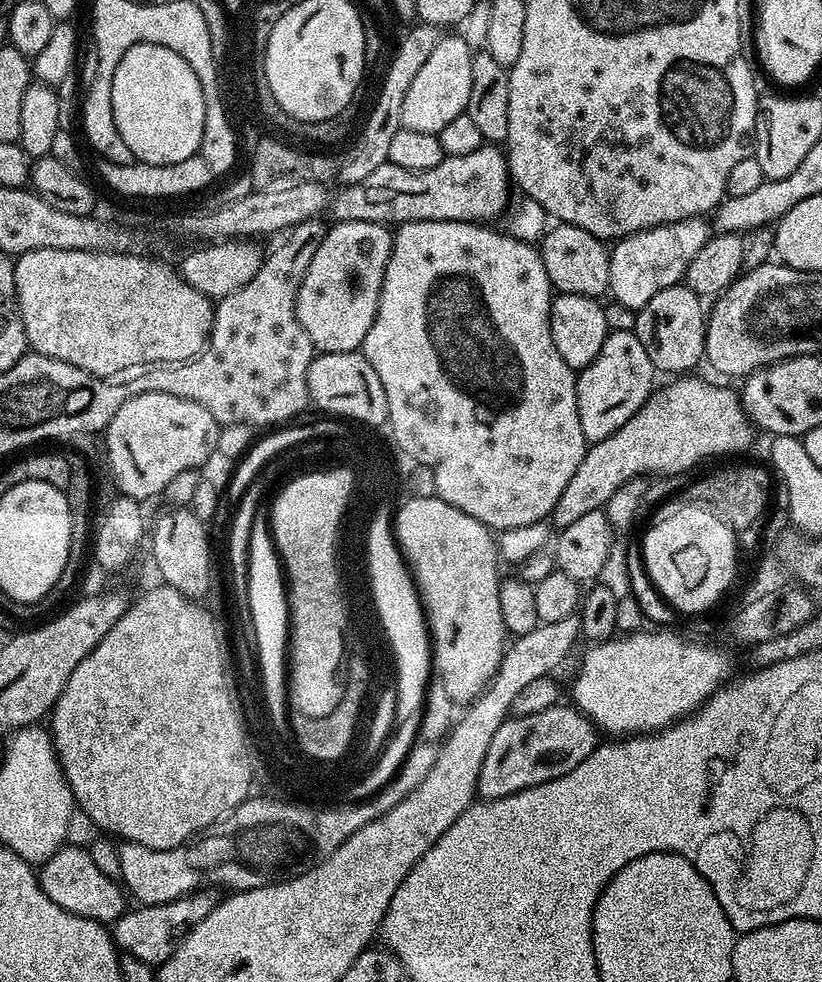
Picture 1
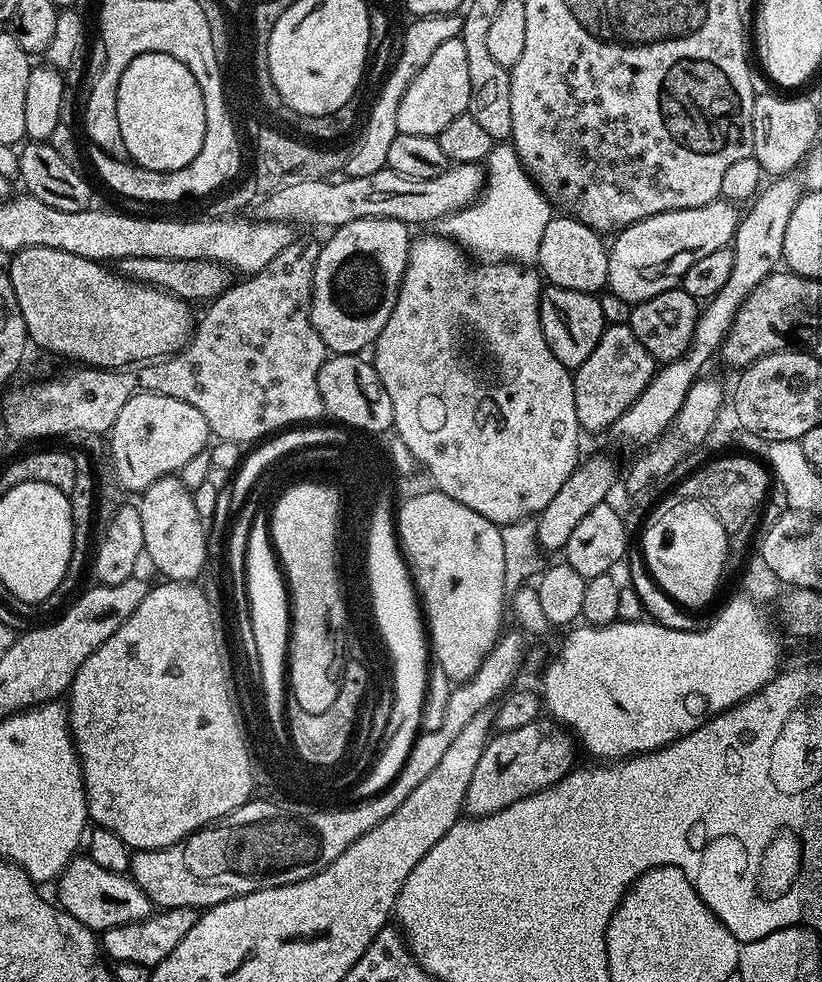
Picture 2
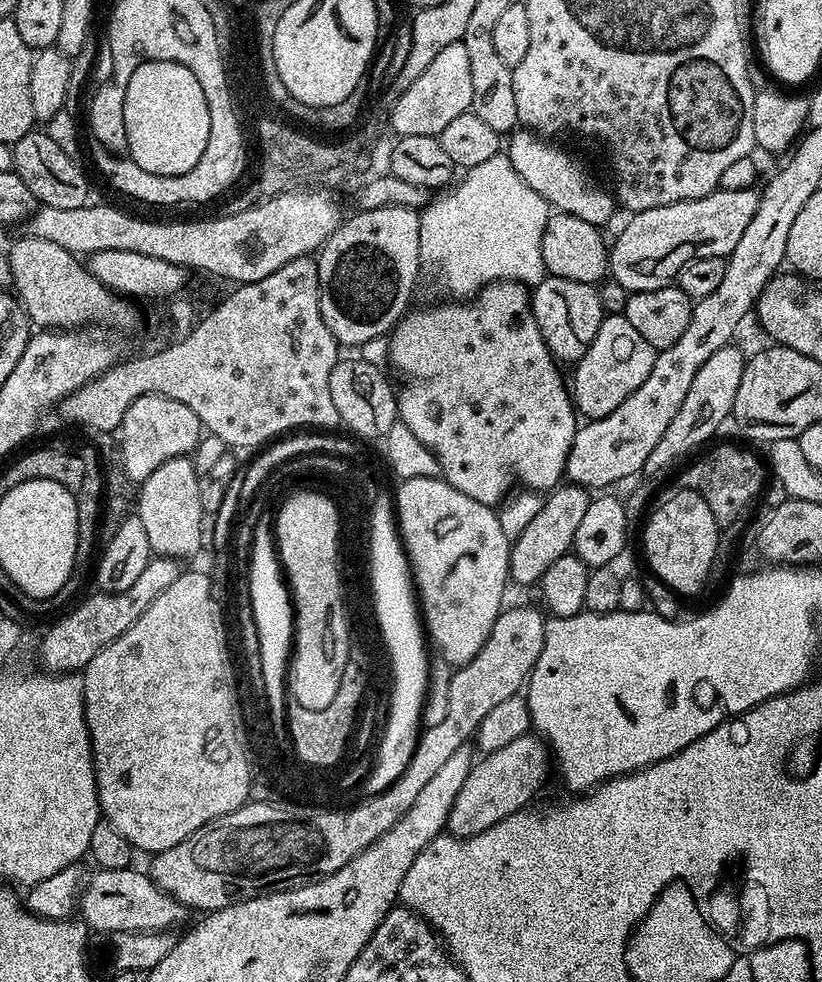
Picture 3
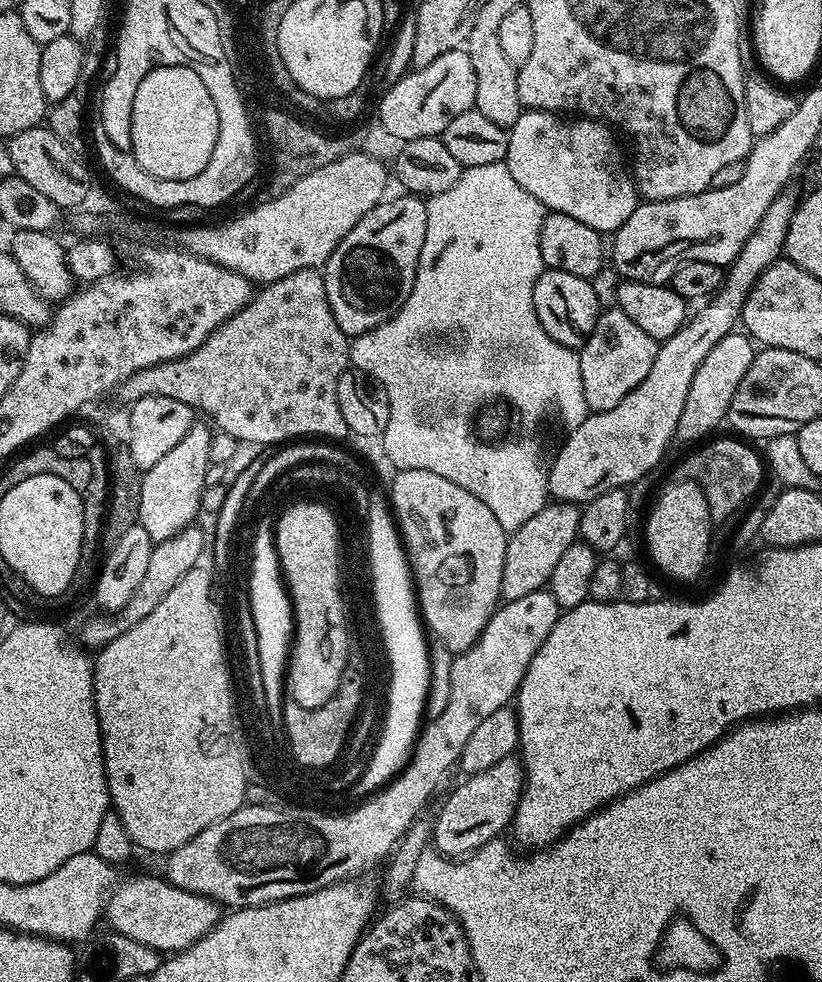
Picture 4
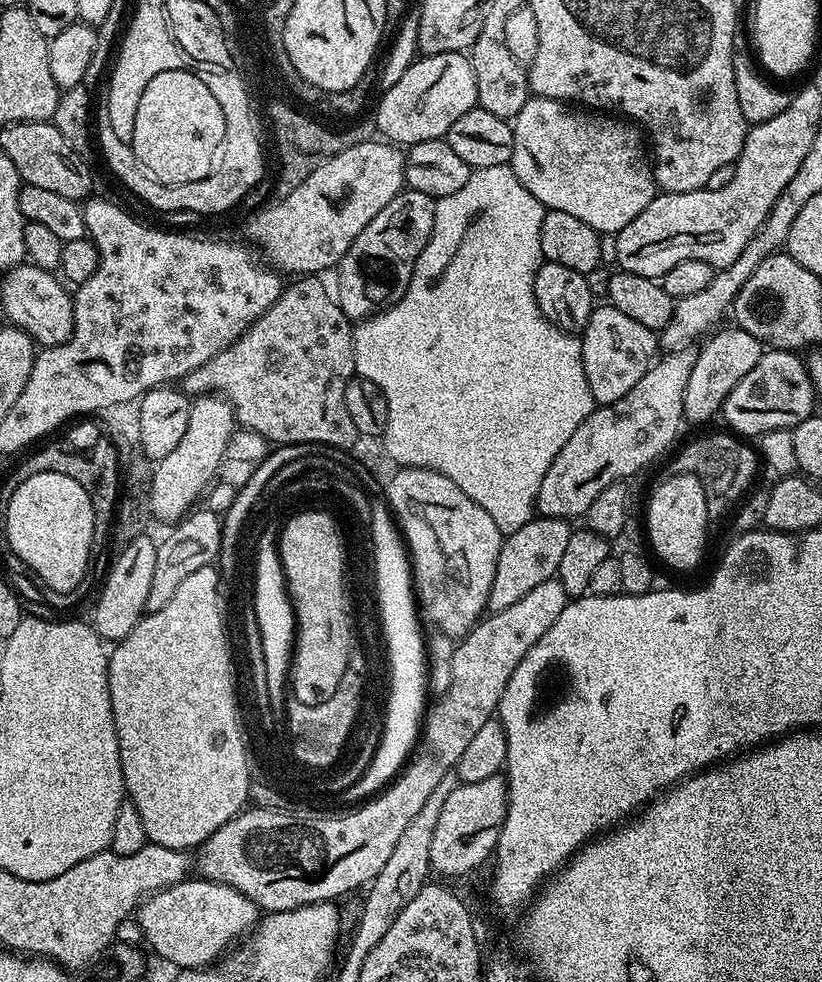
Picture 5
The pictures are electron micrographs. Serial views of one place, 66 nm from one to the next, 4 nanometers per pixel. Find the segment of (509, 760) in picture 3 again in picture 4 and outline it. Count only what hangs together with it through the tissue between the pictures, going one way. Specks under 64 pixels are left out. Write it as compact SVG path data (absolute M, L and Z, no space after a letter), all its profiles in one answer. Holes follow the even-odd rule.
M515 755L502 758L488 770L461 779L461 784L449 794L432 824L431 839L435 851L449 858L463 858L476 852L486 842L497 839L516 816L520 795L524 793L524 766Z

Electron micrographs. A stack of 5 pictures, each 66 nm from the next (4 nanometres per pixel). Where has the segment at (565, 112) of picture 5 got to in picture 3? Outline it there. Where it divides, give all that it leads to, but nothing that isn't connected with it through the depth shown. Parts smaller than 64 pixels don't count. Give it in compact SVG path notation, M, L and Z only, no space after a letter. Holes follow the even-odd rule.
M516 130L511 133L510 139L506 144L506 155L518 170L518 174L555 211L574 214L586 222L597 226L604 226L604 223L612 216L612 211L617 211L618 204L614 199L613 193L607 187L599 188L592 181L592 176L567 152L564 148L559 148L559 143L549 142L541 138L534 132L527 130Z

